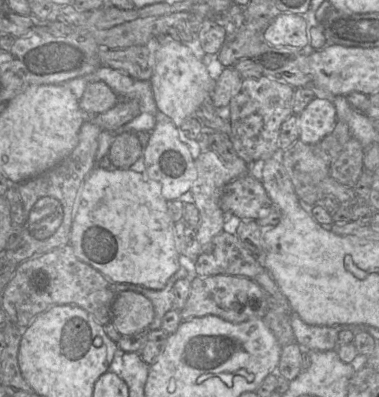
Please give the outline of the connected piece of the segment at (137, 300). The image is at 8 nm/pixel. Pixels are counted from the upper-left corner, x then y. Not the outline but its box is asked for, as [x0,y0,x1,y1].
[112,291,155,335]

